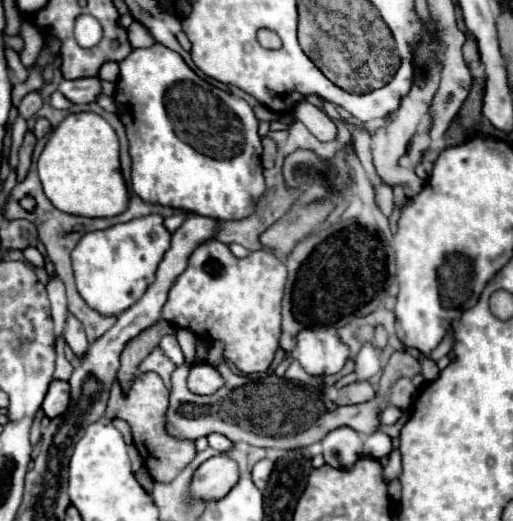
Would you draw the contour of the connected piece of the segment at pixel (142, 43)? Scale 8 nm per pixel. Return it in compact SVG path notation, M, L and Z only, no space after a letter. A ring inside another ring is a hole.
M132 23L128 27L128 41L130 41L130 47L132 49L138 49L138 47L150 47L154 43L154 39L150 37L150 33L140 25L140 23Z

